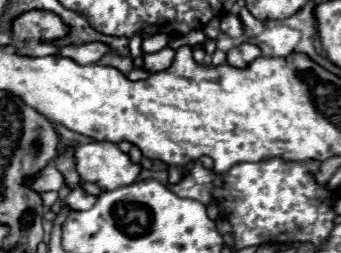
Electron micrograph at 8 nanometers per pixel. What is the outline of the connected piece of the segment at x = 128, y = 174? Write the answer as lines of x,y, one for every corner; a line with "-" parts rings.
86,143
74,151
76,171
82,181
96,183
104,191
114,191
136,181
140,165
132,163
114,143

